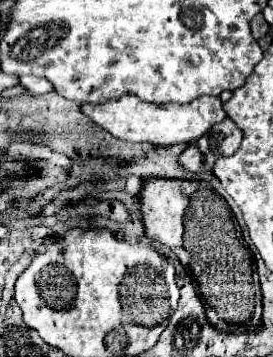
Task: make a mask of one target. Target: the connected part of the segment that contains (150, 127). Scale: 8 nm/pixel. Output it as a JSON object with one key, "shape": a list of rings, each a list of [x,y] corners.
{"shape":[[[122,94],[116,100],[106,100],[98,104],[80,102],[82,114],[110,132],[114,138],[124,142],[150,142],[154,146],[172,146],[172,144],[190,144],[196,142],[210,126],[222,122],[226,112],[222,110],[222,100],[214,96],[200,96],[190,104],[150,104],[138,98],[136,94]]]}

